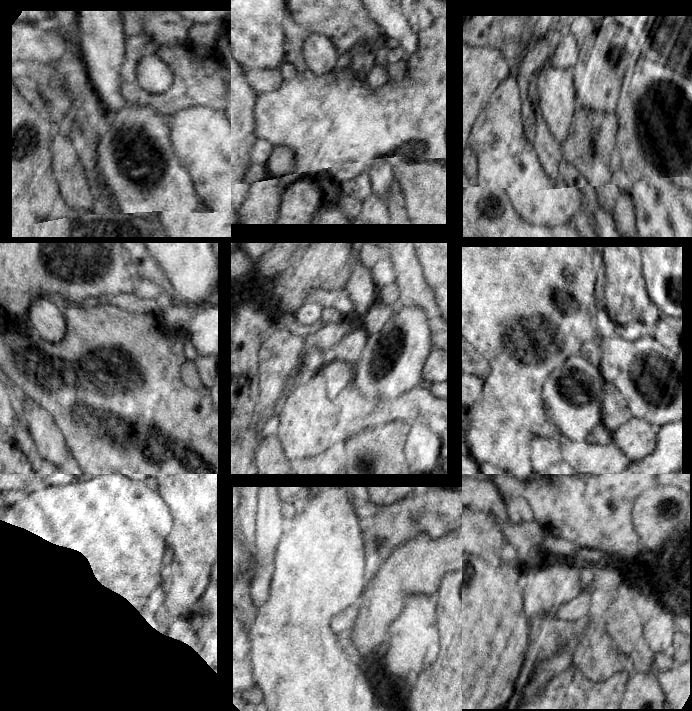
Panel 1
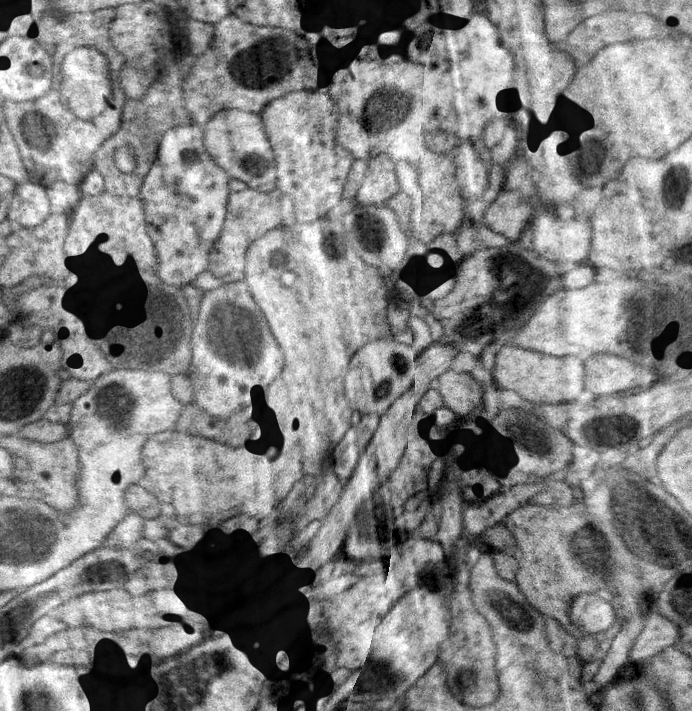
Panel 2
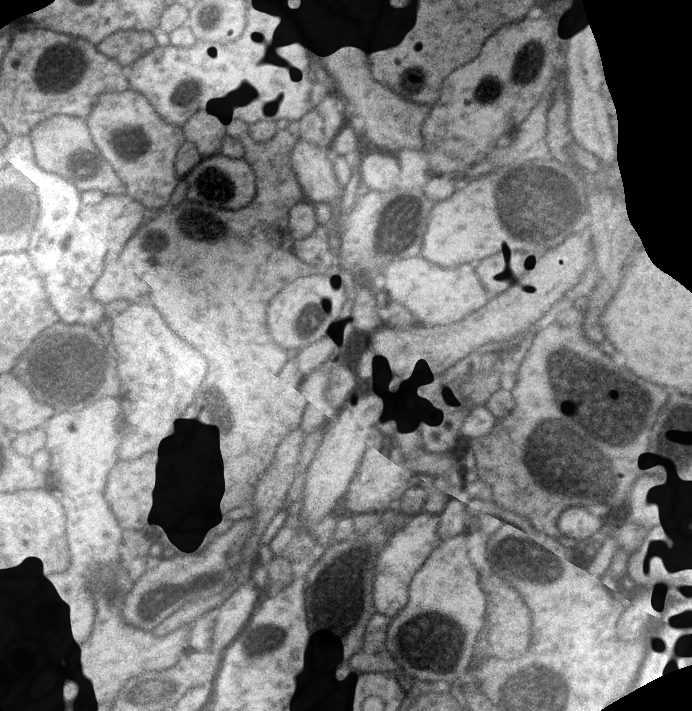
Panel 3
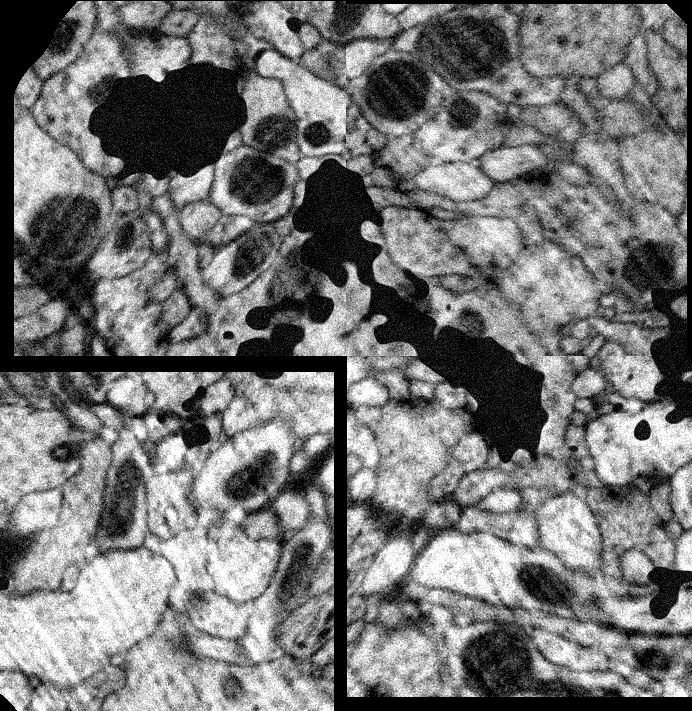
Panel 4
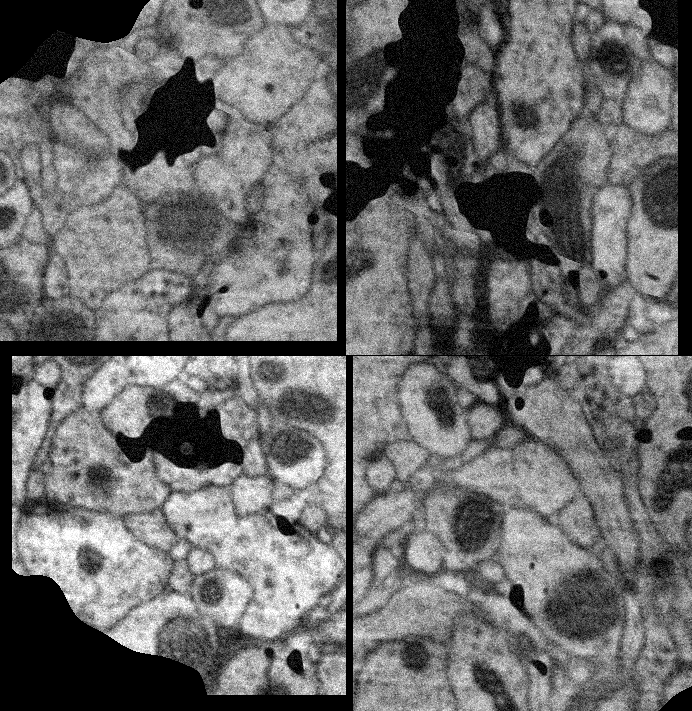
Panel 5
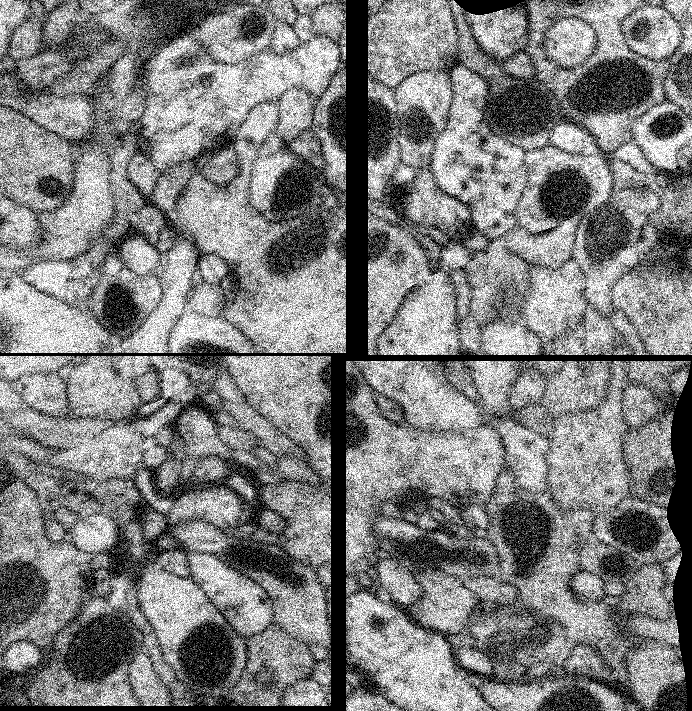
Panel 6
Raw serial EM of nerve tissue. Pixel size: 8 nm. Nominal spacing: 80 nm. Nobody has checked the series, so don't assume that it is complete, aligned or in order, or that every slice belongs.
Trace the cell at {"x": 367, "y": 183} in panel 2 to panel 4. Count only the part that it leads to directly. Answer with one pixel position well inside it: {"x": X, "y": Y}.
{"x": 200, "y": 220}

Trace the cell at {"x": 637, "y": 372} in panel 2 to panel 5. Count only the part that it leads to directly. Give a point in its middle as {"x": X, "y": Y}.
{"x": 577, "y": 520}

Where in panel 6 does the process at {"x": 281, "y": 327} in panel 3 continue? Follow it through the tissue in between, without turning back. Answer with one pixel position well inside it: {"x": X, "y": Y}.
{"x": 210, "y": 345}

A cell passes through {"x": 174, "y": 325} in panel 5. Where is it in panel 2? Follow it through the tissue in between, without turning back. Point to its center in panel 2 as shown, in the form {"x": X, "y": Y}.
{"x": 250, "y": 214}

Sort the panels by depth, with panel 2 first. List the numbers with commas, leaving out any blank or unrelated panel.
2, 3, 5, 6, 1, 4

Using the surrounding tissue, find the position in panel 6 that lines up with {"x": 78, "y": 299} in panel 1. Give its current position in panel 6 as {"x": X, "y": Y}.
{"x": 60, "y": 639}

